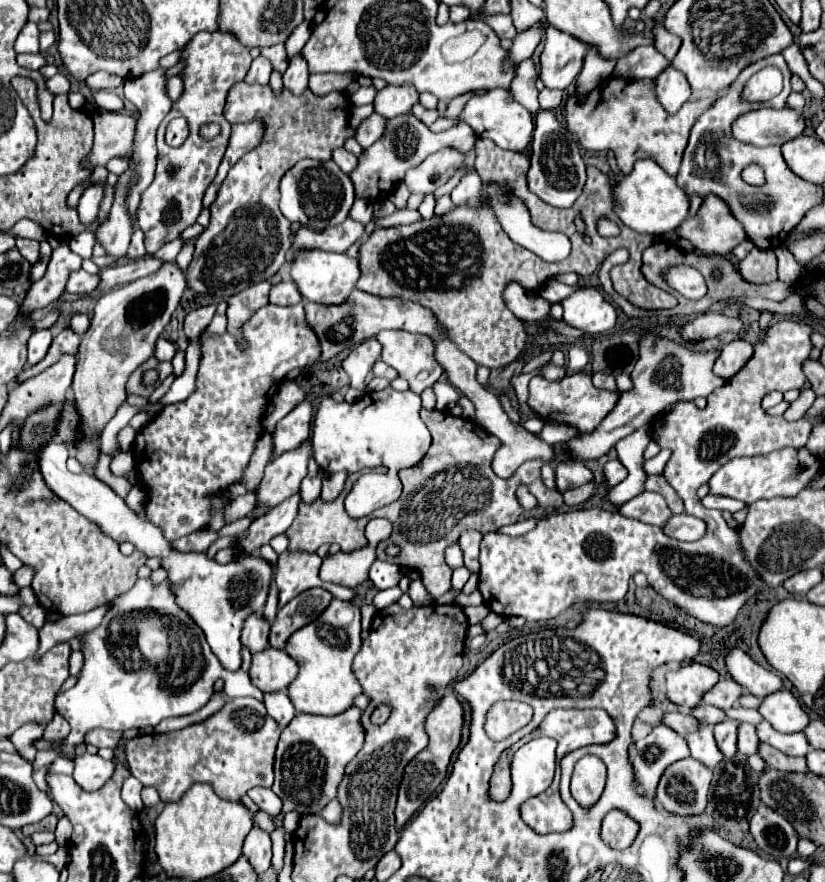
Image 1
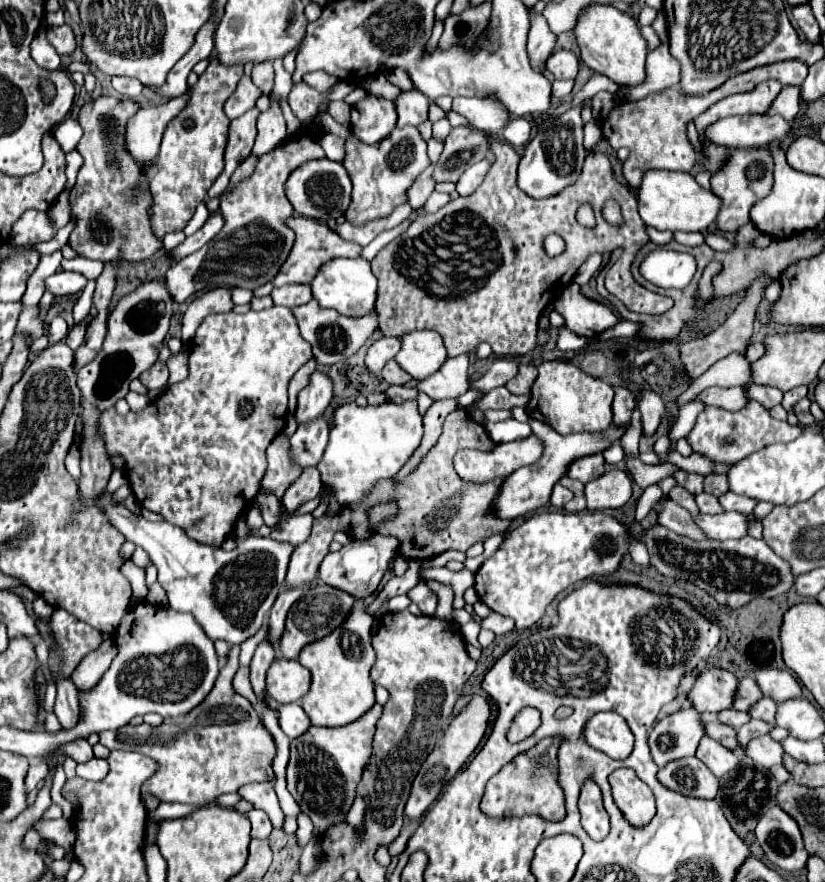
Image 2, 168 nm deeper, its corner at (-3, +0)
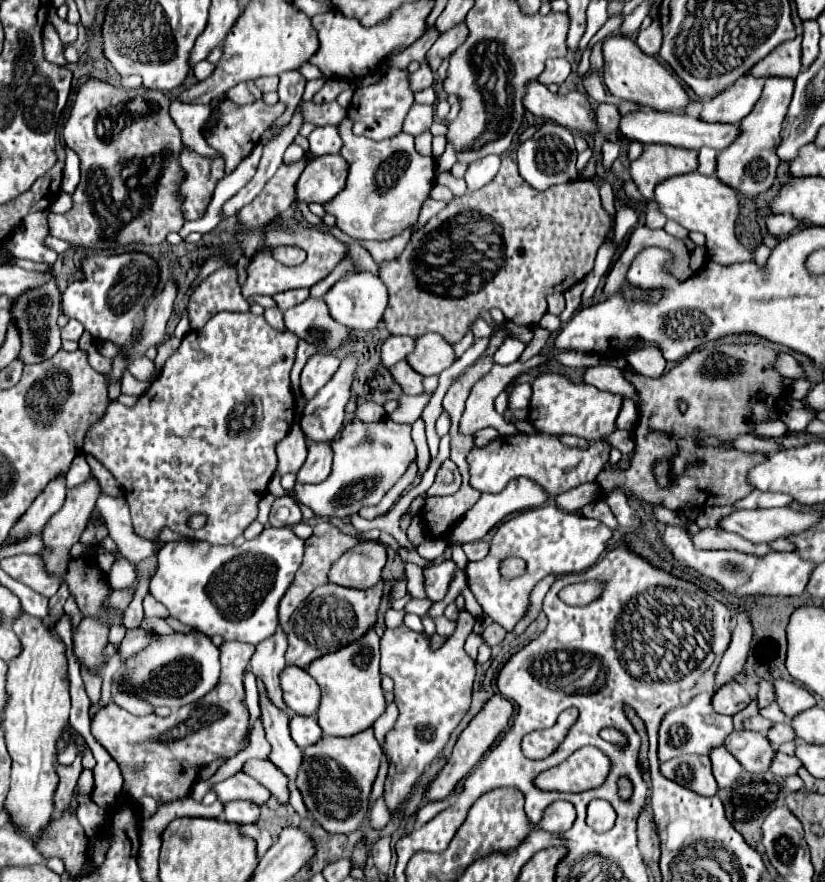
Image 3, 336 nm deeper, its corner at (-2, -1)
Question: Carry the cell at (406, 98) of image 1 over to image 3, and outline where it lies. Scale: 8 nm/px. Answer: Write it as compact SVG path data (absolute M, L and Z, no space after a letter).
M412 104L412 110L404 118L404 132L418 136L430 128L434 122L434 108L424 104Z

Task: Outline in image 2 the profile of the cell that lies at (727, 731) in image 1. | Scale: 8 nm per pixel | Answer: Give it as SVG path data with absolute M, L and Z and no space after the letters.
M753 719L753 721L749 721L747 725L739 727L739 729L737 729L737 735L739 735L739 741L745 745L745 743L749 743L751 739L757 739L757 737L761 737L761 735L767 735L767 733L771 731L771 727L773 727L773 725L769 725L769 723L765 723L765 721Z

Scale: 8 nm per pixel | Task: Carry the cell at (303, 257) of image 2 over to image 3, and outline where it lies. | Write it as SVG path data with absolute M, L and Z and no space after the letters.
M276 218L276 224L286 226L288 230L270 230L268 236L266 236L266 244L268 246L284 246L284 244L300 246L302 250L306 250L306 260L300 266L284 266L284 264L276 262L268 252L258 254L248 266L248 280L242 286L242 296L244 298L248 298L252 294L274 296L278 292L286 292L286 290L292 290L292 288L310 288L310 286L318 284L320 280L324 280L334 270L334 266L348 256L346 244L340 242L336 236L318 232L314 228L302 228L300 220L296 220L296 218Z

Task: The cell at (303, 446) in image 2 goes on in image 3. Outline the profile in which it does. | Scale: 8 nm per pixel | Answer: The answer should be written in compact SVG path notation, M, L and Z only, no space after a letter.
M344 358L332 380L304 408L300 428L308 442L332 442L344 422L344 406L350 398L354 358Z

